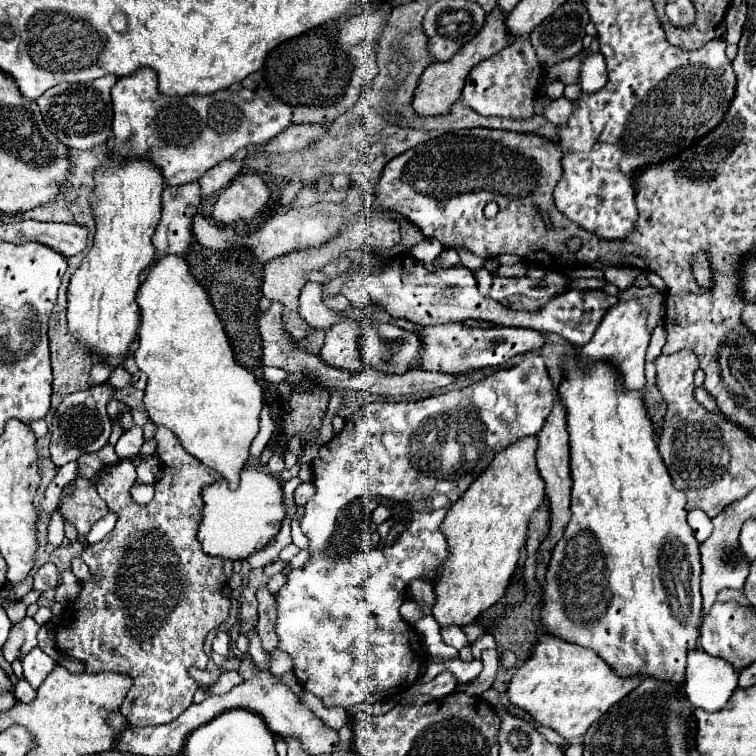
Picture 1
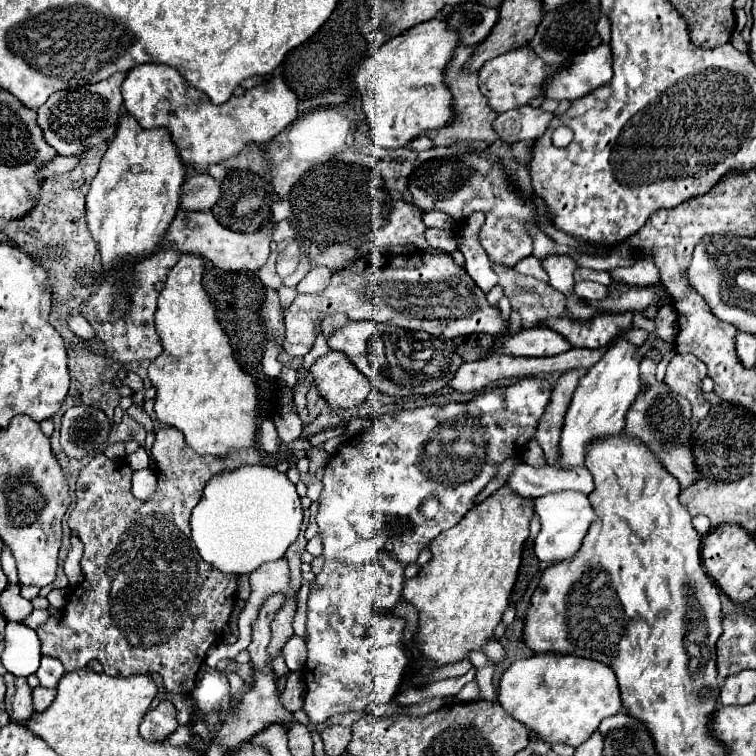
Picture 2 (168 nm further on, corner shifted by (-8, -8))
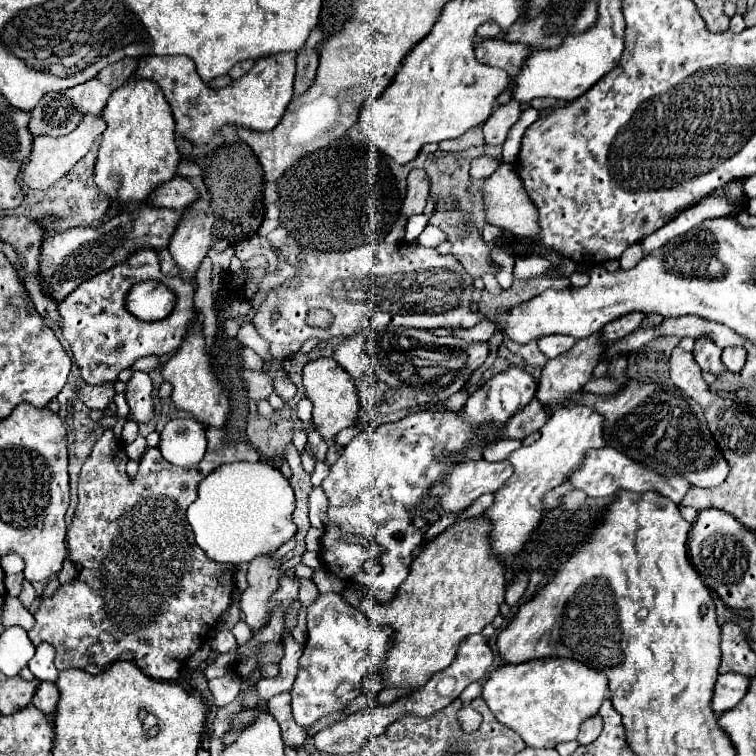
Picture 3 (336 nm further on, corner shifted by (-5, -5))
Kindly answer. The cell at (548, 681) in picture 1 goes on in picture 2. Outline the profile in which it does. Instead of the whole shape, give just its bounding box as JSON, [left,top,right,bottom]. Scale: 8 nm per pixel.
[498,653,622,745]

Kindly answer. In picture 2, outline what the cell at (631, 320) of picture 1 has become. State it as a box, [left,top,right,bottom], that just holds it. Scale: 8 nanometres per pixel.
[558,335,642,469]

